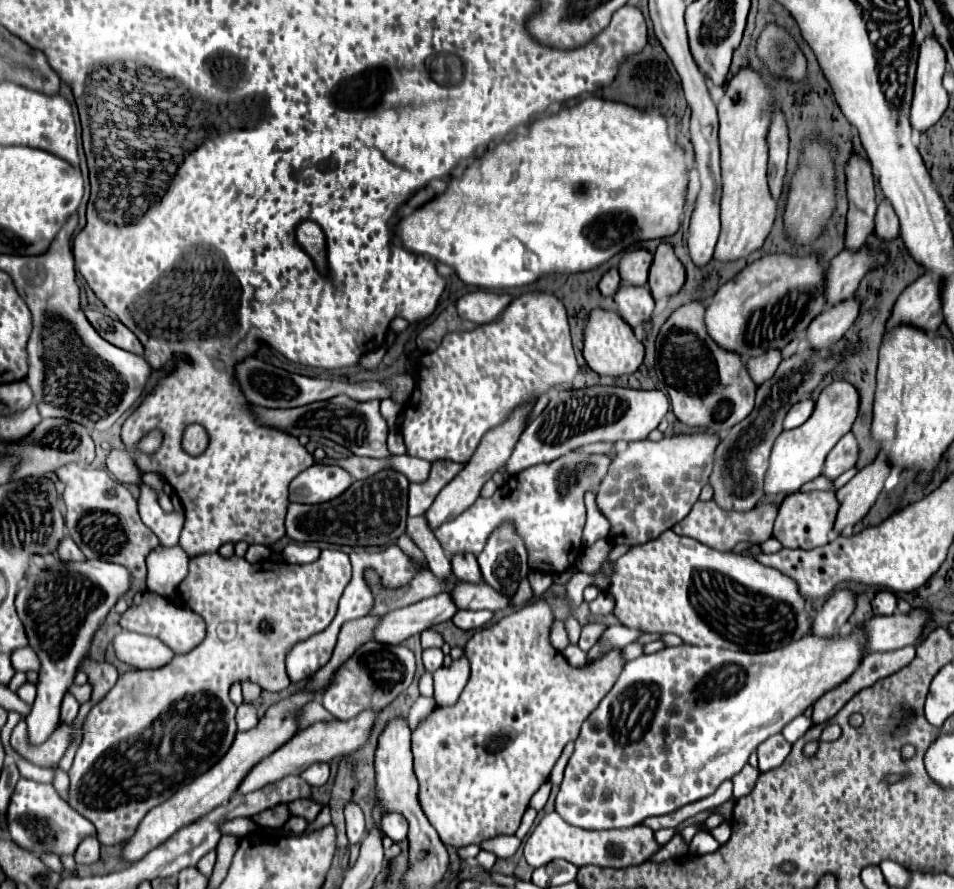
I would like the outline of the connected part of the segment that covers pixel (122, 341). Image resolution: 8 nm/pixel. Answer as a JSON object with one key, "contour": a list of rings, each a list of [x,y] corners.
{"contour":[[[86,311],[86,317],[102,339],[134,355],[142,355],[144,349],[140,347],[140,341],[136,339],[136,335],[132,335],[132,331],[128,331],[128,327],[124,327],[116,317],[108,317],[98,311]]]}

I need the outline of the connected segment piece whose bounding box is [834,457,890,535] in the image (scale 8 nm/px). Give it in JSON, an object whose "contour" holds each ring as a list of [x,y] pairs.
{"contour":[[[874,459],[854,479],[850,479],[836,495],[840,499],[840,511],[834,533],[840,535],[844,529],[850,531],[874,505],[878,493],[890,475],[890,463],[886,459]]]}

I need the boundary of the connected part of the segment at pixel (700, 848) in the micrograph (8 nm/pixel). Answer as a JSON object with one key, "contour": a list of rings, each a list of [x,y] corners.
{"contour":[[[698,831],[694,835],[694,839],[690,841],[690,853],[694,855],[706,855],[706,853],[712,853],[720,847],[720,843],[708,833],[708,831]]]}

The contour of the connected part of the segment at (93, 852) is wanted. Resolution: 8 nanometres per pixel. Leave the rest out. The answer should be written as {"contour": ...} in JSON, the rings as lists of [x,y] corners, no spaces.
{"contour":[[[84,839],[84,843],[80,843],[80,847],[74,853],[74,859],[78,865],[82,865],[82,863],[98,861],[98,855],[100,855],[98,839]]]}

